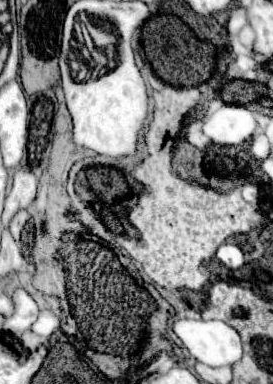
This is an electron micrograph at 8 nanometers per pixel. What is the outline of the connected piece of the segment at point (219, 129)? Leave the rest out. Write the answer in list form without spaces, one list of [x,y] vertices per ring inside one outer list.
[[[222,103],[212,115],[206,117],[204,135],[218,147],[232,147],[250,141],[256,131],[256,119],[252,111],[242,105]]]

